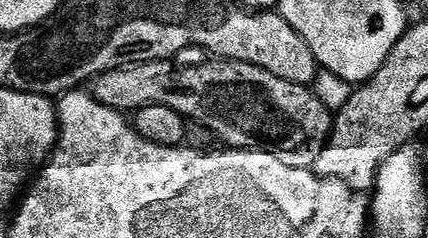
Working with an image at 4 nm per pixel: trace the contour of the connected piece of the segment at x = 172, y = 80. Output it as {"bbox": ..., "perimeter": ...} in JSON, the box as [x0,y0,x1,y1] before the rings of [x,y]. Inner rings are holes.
{"bbox":[91,59,334,169],"perimeter":[[[209,59],[206,65],[189,65],[186,69],[176,69],[173,64],[172,60],[148,61],[103,71],[91,82],[93,98],[103,103],[103,107],[111,107],[116,113],[126,115],[148,105],[171,107],[171,111],[179,111],[181,117],[202,125],[204,129],[210,129],[214,138],[221,140],[222,137],[226,146],[270,153],[283,159],[287,167],[313,169],[316,166],[323,147],[333,133],[334,114],[312,88],[287,83],[287,79],[279,79],[266,69],[242,61]]]}

